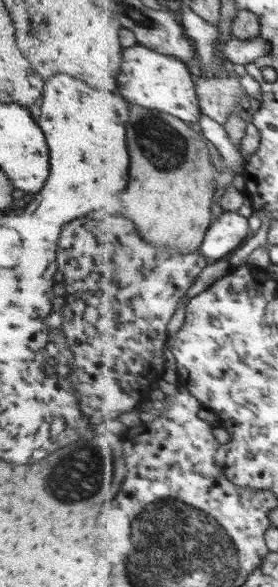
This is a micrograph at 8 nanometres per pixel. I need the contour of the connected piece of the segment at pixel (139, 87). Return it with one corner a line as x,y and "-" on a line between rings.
139,43
125,49
124,63
119,81
123,95
131,99
131,103
167,112
191,123
201,119
204,112
199,101
198,84
187,62

